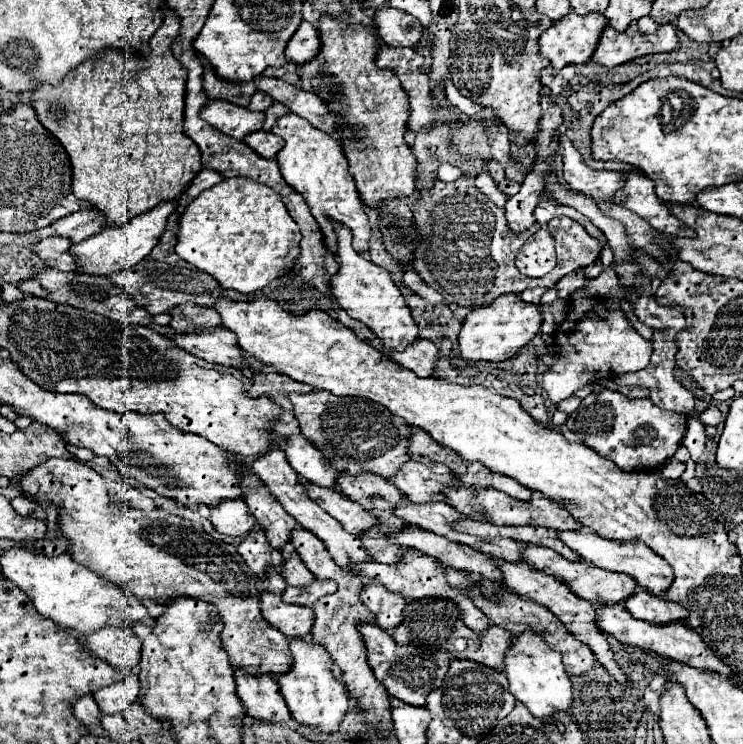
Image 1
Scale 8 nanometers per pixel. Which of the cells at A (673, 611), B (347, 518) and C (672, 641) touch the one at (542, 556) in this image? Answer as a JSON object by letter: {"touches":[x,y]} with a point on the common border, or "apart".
{"A":{"touches":[631,594]},"B":"apart","C":{"touches":[606,603]}}

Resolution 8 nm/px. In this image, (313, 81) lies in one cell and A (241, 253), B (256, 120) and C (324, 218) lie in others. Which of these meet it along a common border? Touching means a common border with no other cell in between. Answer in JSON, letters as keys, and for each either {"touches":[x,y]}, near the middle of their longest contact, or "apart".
{"A":"apart","B":"apart","C":{"touches":[349,172]}}

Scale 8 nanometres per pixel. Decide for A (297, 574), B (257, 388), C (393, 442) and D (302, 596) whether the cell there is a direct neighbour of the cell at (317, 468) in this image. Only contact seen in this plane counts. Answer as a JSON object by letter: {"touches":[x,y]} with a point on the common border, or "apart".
{"A":"apart","B":"apart","C":{"touches":[319,449]},"D":"apart"}

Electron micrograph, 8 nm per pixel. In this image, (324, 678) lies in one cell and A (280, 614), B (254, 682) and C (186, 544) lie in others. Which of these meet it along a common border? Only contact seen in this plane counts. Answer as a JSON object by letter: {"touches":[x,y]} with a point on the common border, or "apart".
{"A":{"touches":[298,636]},"B":{"touches":[282,696]},"C":{"touches":[290,658]}}

